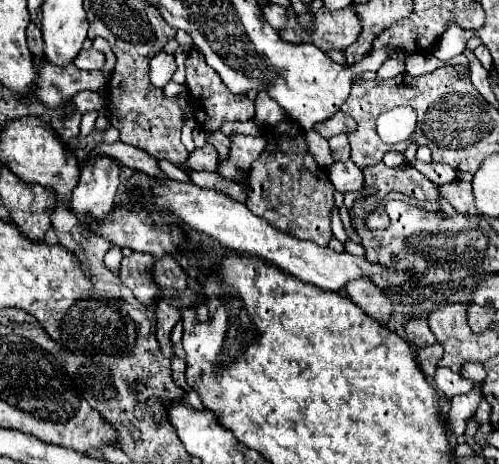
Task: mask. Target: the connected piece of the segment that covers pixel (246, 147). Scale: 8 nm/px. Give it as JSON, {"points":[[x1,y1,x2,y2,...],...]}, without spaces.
{"points":[[231,135,231,147,229,157,225,161,219,161,215,173,219,173,223,179,241,183,247,187,247,175,251,169,251,163,259,157,259,153,265,149,263,137,253,135]]}

